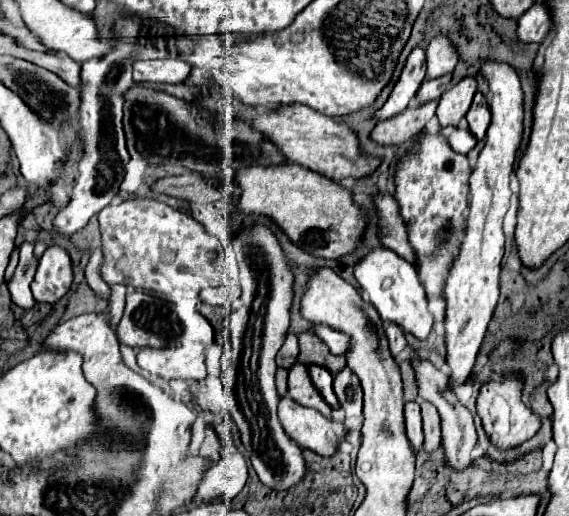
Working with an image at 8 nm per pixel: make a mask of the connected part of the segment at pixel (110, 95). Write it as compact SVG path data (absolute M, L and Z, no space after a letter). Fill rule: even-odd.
M112 32L108 38L114 42L116 52L106 56L106 60L88 60L82 64L80 72L80 160L78 160L78 182L72 190L72 200L54 218L54 230L62 236L70 236L82 230L88 220L98 214L104 206L112 202L118 194L118 186L124 180L126 164L130 154L126 150L126 138L122 130L122 106L124 92L134 86L132 80L132 60L140 58L170 58L170 52L160 52L160 48L136 48L136 44L120 44L114 40Z

